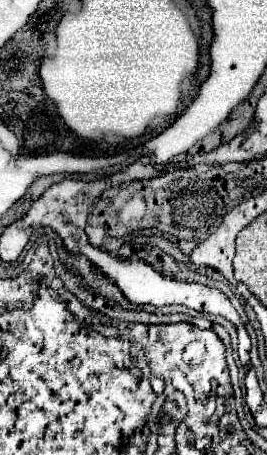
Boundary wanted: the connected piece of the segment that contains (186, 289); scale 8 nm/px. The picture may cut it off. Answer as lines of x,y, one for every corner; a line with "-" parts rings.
59,233
65,247
73,253
81,253
81,255
87,255
91,259
91,263
101,271
105,273
107,277
111,277
119,289
123,291
123,295
135,303
135,305
155,305
155,307
165,307
165,305
185,305
189,309
203,309
205,313
211,313
211,305
213,305
213,313
215,315
225,315
225,319
229,319
233,325
237,325
237,333
239,333
239,361
241,365
249,365
249,349
251,349
251,339
245,331
245,325
239,317
239,313
235,311
235,307
231,305
229,297
219,291
217,287
207,287
207,285
201,285
201,283
181,283
181,281
175,281
175,279
167,279
163,277
161,273
157,273
151,265
143,263
143,261
131,261
131,259
117,259
113,257
111,253
99,249
99,247
93,247
87,239
85,233

